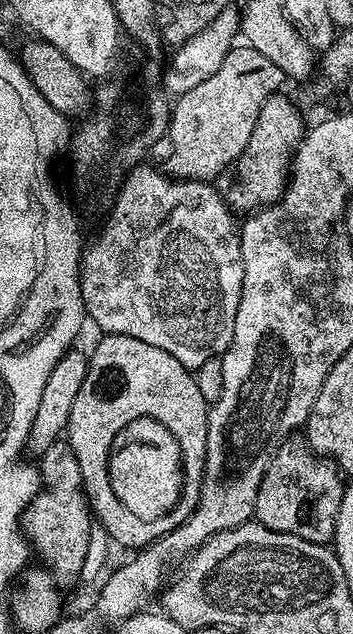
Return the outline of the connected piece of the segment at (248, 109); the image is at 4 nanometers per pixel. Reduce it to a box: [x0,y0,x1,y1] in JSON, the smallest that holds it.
[168,44,284,182]

